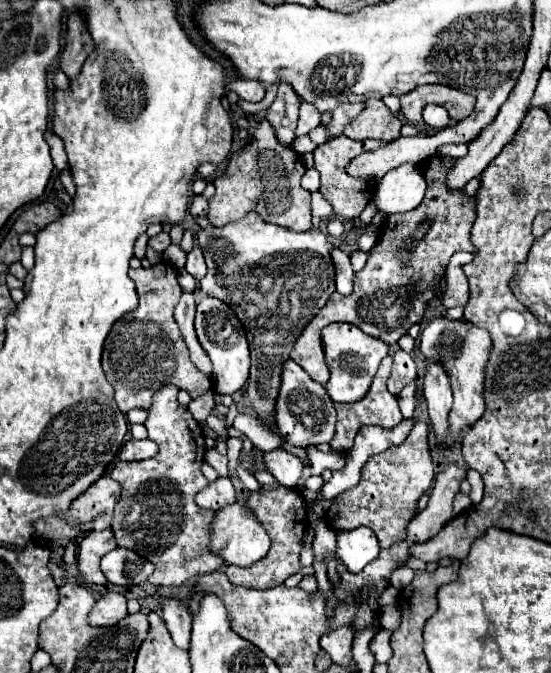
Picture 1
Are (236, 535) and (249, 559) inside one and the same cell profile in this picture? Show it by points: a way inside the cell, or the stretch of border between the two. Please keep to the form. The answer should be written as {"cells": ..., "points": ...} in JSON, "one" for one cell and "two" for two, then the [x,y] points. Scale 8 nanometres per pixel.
{"cells":"one","points":[[238,549]]}

